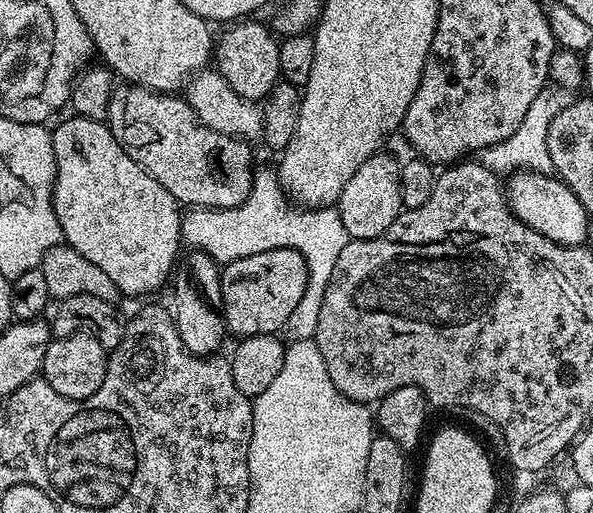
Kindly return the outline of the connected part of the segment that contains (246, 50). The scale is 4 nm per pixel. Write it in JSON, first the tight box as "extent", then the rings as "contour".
{"extent":[215,18,281,102],"contour":[[[245,18],[230,23],[226,28],[229,29],[215,40],[216,71],[227,78],[227,86],[231,86],[239,98],[260,102],[281,80],[278,37],[266,25],[265,29],[257,18]]]}

